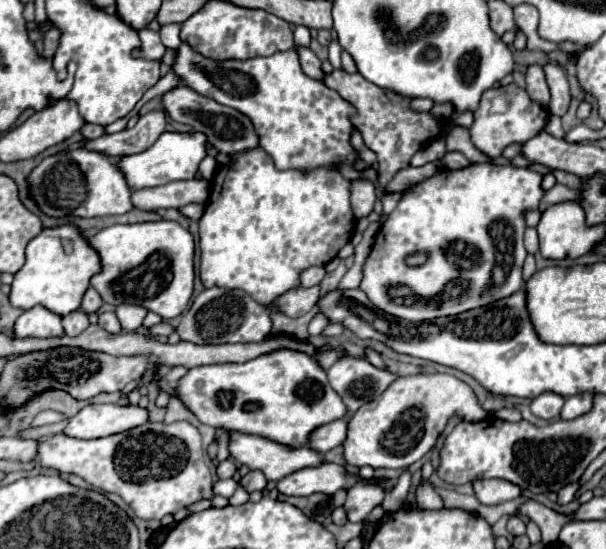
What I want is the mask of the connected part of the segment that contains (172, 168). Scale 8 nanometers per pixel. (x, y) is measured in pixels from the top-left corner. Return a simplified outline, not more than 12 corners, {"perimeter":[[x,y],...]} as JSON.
{"perimeter":[[164,132],[118,168],[130,190],[194,178],[206,136]]}

